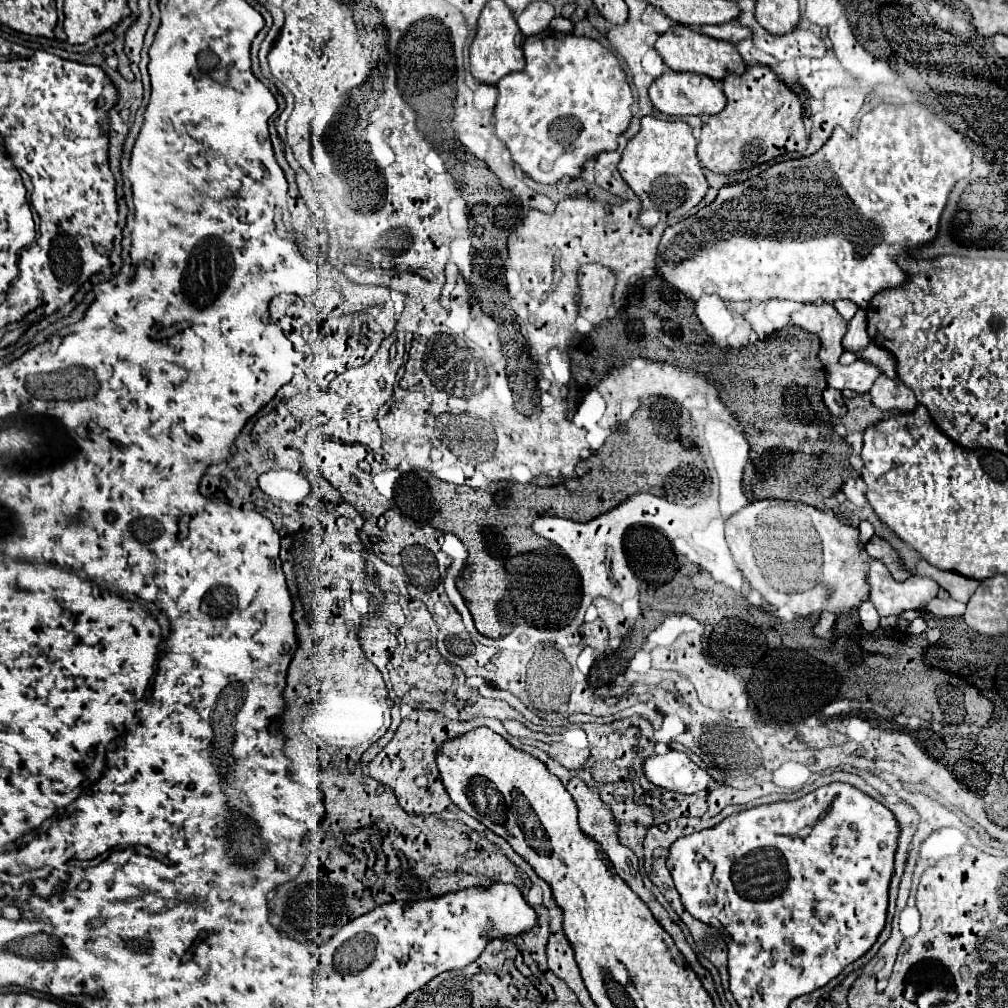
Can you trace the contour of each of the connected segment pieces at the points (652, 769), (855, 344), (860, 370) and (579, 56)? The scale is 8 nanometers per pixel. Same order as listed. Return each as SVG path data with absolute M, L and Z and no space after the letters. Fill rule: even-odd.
M669 751L665 755L655 755L643 761L643 775L649 783L677 793L697 793L705 791L709 775L699 769L685 753Z
M859 309L855 313L855 317L849 321L849 329L847 329L847 335L843 337L843 345L847 351L859 351L859 349L867 347L869 343L871 343L871 339L867 335L865 309Z
M855 361L853 365L841 365L839 362L825 368L826 380L829 387L851 389L857 393L869 391L873 381L881 375L881 371L865 361Z
M551 29L541 31L525 39L523 51L525 51L525 69L519 73L505 75L497 83L499 95L493 111L495 135L509 149L513 165L519 167L527 177L533 179L533 157L539 157L541 171L549 175L543 179L543 183L557 183L563 177L577 179L587 161L595 159L599 153L615 151L617 137L629 129L633 117L631 113L633 93L627 83L627 75L619 59L607 47L603 47L595 39L577 37L573 33L559 33Z

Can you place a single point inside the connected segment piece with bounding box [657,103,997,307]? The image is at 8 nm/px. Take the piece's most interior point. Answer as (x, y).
(826, 227)

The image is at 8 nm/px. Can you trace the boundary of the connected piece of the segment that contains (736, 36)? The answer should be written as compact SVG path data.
M729 21L729 23L721 23L721 25L703 25L703 27L699 27L699 31L707 37L729 41L729 43L749 39L749 29L737 25L737 21Z

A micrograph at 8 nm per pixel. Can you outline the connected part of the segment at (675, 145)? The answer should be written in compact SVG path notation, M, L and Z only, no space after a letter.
M643 117L641 119L641 131L629 141L629 145L623 151L621 163L617 165L621 177L625 179L625 183L633 189L633 193L641 199L641 215L639 215L639 223L645 227L653 227L657 223L675 223L677 219L681 219L683 215L687 215L703 197L707 191L707 181L703 175L703 169L699 165L697 159L697 139L693 135L693 129L683 123L683 121L661 121L655 117Z

